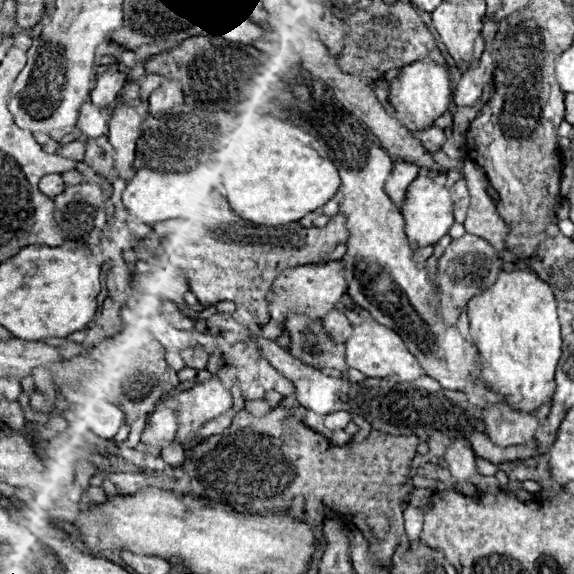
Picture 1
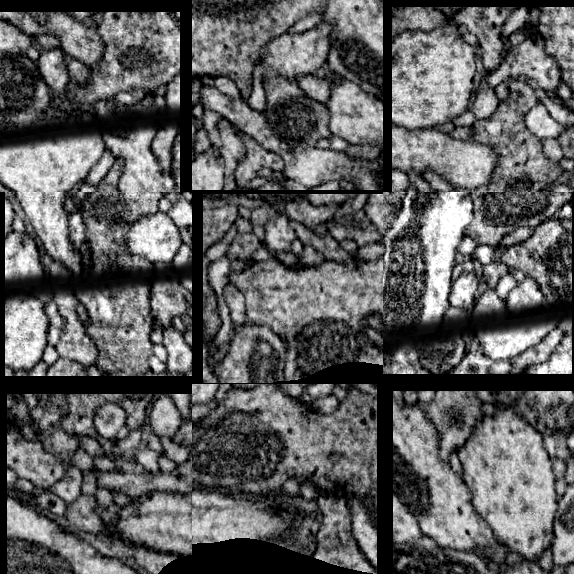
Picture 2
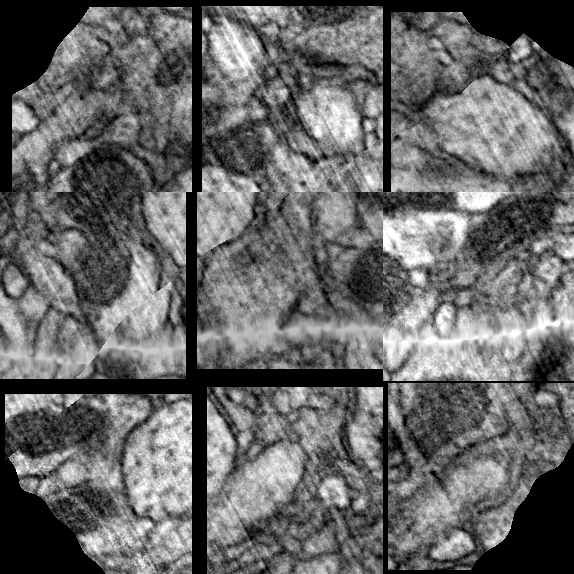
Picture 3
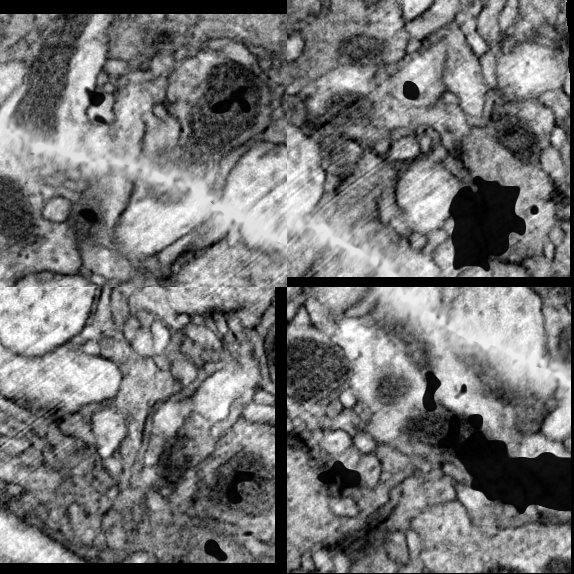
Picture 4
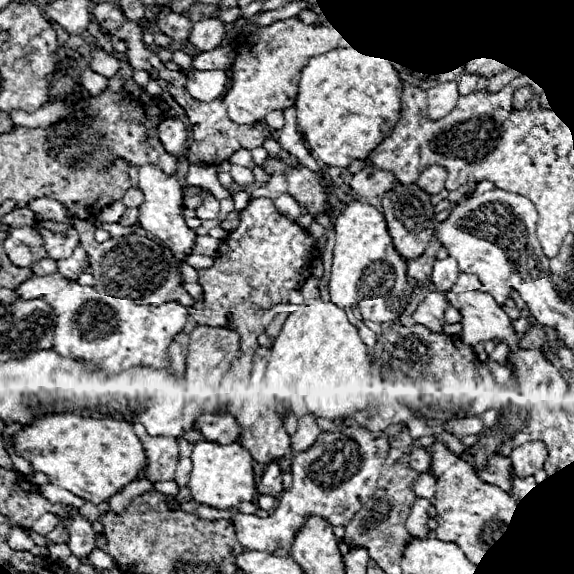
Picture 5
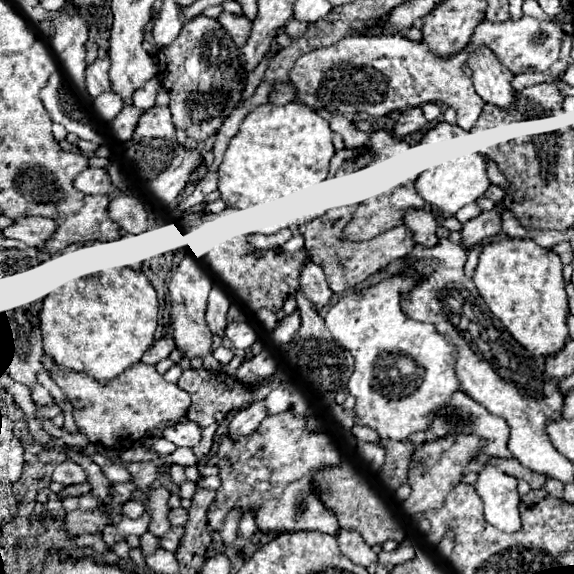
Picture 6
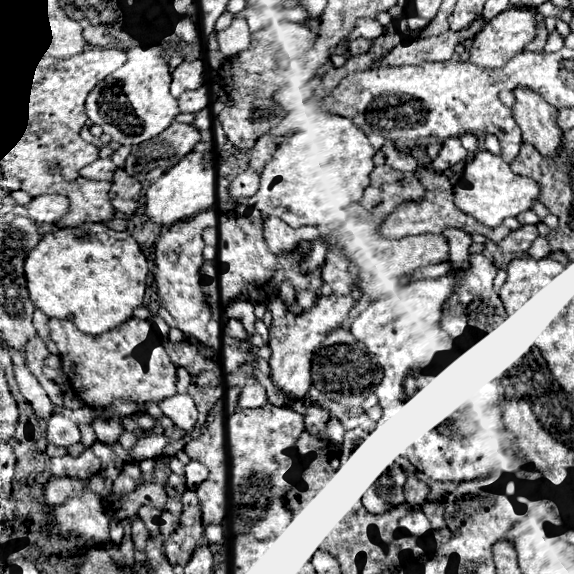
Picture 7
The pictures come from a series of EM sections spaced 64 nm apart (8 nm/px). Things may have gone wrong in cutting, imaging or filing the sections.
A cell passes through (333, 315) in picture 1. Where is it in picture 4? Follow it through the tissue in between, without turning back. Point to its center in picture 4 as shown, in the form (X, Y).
(322, 318)

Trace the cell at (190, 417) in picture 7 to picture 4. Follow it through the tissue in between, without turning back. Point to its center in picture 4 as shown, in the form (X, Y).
(108, 426)

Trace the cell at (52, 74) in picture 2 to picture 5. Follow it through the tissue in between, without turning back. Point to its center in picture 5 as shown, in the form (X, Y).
(419, 460)

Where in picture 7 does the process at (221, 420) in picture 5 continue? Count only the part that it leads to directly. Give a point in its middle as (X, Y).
(459, 241)

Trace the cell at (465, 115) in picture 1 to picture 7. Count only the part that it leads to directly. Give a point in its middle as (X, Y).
(538, 119)

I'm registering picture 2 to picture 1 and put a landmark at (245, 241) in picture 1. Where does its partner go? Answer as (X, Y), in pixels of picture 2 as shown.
(218, 11)

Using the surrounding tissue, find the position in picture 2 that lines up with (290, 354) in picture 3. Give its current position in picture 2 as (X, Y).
(558, 110)

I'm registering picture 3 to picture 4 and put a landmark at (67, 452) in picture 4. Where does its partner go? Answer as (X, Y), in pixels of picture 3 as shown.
(320, 531)

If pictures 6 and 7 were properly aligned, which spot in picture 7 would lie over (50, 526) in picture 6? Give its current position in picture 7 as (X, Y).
(43, 491)

